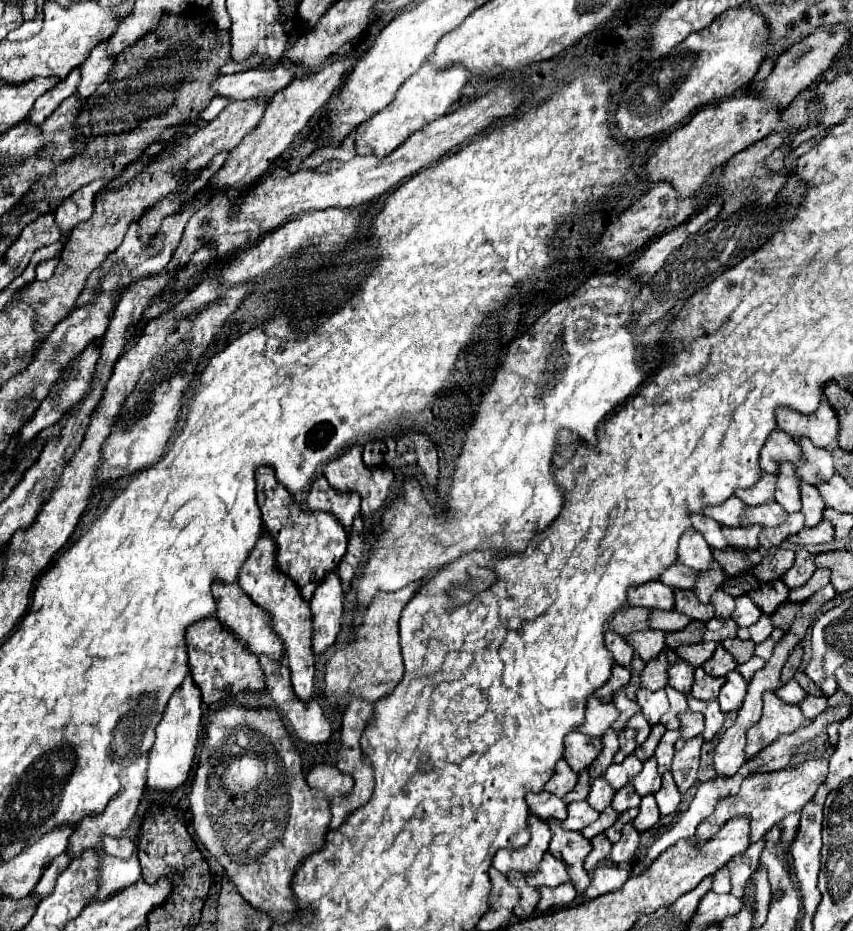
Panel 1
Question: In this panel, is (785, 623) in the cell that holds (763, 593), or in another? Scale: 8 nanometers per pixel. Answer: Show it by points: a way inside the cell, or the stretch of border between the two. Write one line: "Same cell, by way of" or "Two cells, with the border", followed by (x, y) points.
Two cells, with the border (770, 616), (773, 613), (775, 613), (775, 611), (779, 608), (779, 605), (781, 605), (781, 603), (784, 603), (788, 600)

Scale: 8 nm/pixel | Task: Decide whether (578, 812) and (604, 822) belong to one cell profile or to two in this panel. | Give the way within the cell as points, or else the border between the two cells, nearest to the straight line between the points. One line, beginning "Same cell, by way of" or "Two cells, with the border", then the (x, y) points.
Two cells, with the border (581, 832), (583, 829), (585, 829), (585, 827), (592, 825), (599, 818), (600, 814)

